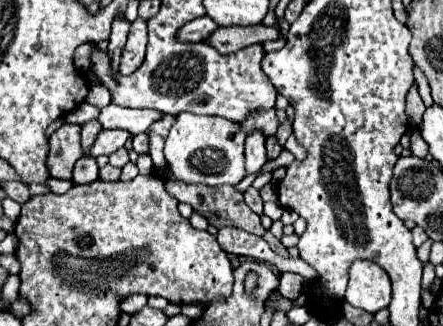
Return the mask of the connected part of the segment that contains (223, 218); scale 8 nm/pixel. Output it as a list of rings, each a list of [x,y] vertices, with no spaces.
[[[165,168],[163,172],[159,170],[153,170],[155,176],[159,176],[165,184],[165,190],[177,200],[177,202],[185,202],[185,204],[191,204],[193,212],[201,214],[203,218],[207,218],[207,222],[215,228],[225,228],[225,226],[235,226],[235,228],[243,228],[255,236],[263,236],[267,230],[261,226],[261,220],[259,216],[245,204],[243,200],[243,194],[235,188],[235,186],[229,186],[229,184],[223,184],[223,186],[207,186],[207,184],[187,184],[187,182],[179,182],[169,168]]]

